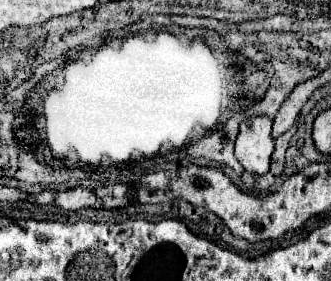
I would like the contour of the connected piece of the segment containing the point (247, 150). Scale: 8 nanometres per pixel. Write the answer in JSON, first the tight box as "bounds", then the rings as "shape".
{"bounds":[236,118,274,176],"shape":[[[250,118],[240,124],[240,134],[236,138],[236,158],[248,174],[264,176],[270,168],[270,156],[274,152],[274,140],[270,136],[272,120]]]}

